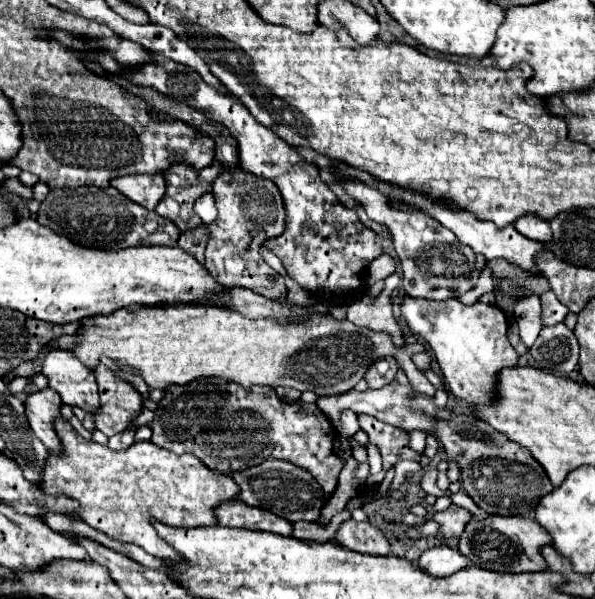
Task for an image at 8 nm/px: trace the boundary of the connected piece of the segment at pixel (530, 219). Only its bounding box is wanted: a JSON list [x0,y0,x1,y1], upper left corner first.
[513,214,551,242]

